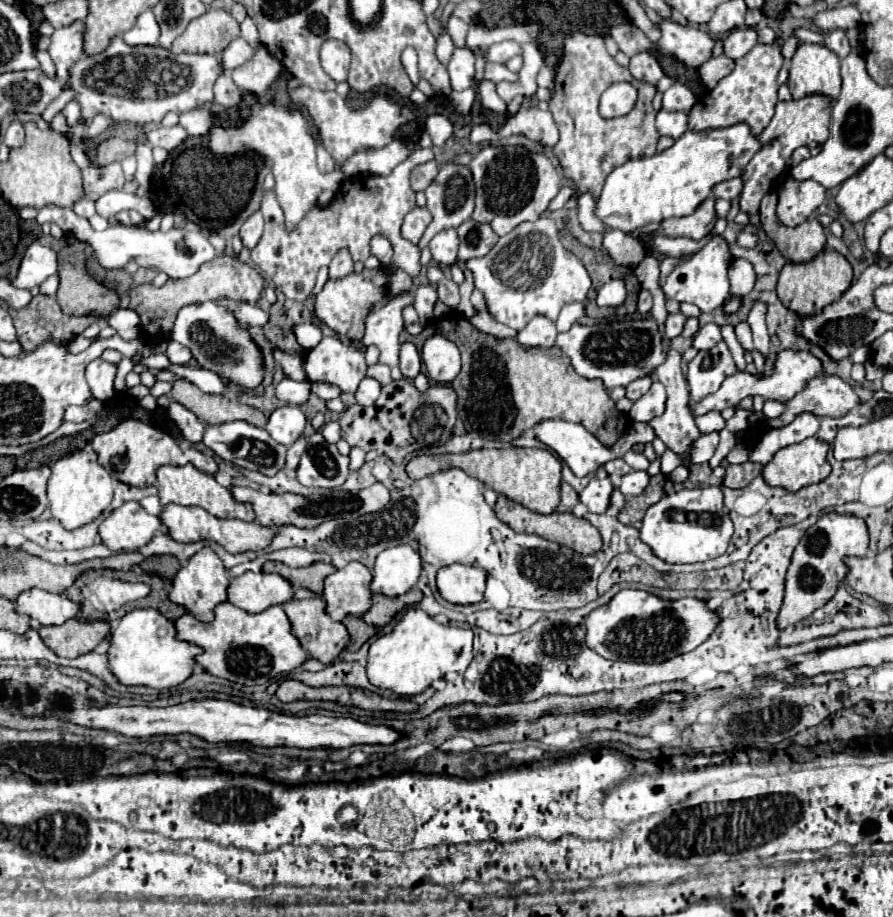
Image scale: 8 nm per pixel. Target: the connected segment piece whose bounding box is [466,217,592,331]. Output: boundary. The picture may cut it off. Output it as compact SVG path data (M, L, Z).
M550 217L518 225L514 231L500 237L488 255L470 259L466 267L474 273L476 289L484 293L492 319L516 331L524 329L536 315L556 321L566 303L586 301L592 287L586 267L574 253L564 249L558 239L558 229Z

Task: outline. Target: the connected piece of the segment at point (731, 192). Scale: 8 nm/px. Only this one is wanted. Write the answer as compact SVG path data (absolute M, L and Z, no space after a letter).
M736 177L736 179L730 179L730 181L724 181L724 183L718 183L714 187L714 197L722 197L722 199L734 199L742 193L742 187L744 187L744 181L742 177Z

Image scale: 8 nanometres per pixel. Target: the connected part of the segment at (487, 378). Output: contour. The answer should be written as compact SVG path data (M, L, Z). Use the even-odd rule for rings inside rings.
M448 313L444 319L434 319L434 323L416 337L404 329L400 341L412 341L420 349L432 333L444 335L460 347L462 371L452 381L452 389L458 395L458 415L466 429L476 431L484 439L514 441L540 421L564 419L580 423L600 443L610 447L628 429L628 415L616 409L616 403L608 397L602 381L580 377L558 347L526 349L516 339L496 339L478 331L460 313Z

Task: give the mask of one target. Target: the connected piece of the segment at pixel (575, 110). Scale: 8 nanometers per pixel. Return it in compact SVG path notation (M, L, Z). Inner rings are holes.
M574 31L564 39L564 55L556 67L554 89L548 101L550 113L560 131L560 139L554 145L554 155L558 157L564 175L572 181L574 189L582 193L592 193L594 199L600 197L604 179L628 159L650 157L656 153L656 143L660 133L654 125L656 111L652 109L652 97L656 87L650 83L640 83L632 77L628 67L622 67L606 51L604 39L600 35L584 35ZM614 81L630 81L638 89L636 107L618 119L602 119L598 115L598 99Z

